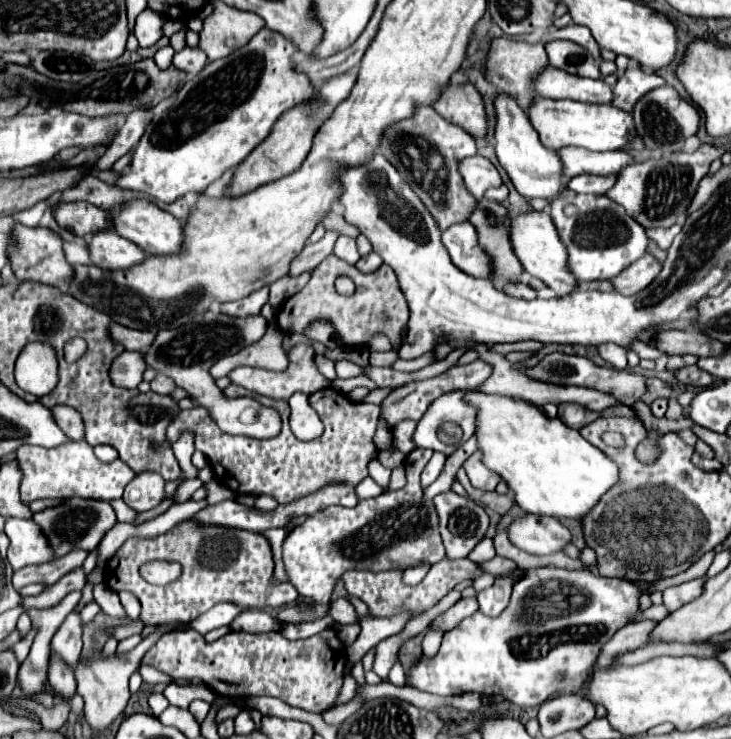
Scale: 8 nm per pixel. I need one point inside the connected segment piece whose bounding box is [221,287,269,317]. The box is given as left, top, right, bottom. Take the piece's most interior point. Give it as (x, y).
(251, 305)

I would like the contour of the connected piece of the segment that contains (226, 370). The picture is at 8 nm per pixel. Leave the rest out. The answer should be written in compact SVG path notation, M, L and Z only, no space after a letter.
M269 323L267 333L261 341L241 349L239 353L233 355L225 355L221 357L217 363L213 363L210 368L210 374L213 379L229 375L235 367L241 365L249 365L249 367L261 367L261 369L269 369L269 371L285 371L289 365L289 359L285 355L285 351L281 349L281 339L283 333L275 323Z

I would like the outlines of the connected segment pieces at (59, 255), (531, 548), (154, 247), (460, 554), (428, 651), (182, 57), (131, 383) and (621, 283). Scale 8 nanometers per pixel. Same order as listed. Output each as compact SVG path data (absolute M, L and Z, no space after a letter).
M15 223L13 233L17 239L17 247L11 253L11 267L19 281L35 281L43 285L57 285L59 281L71 281L71 277L75 275L73 265L65 259L63 239L57 233L45 227L25 227L21 223Z
M525 515L509 527L511 543L531 555L553 555L571 543L571 531L553 517Z
M137 199L125 205L117 215L113 215L113 221L115 231L121 237L139 245L145 253L149 251L149 255L175 255L183 251L183 223L147 199Z
M447 491L433 499L439 515L439 533L447 551L447 559L463 559L485 537L489 527L487 513L471 499L461 499Z
M429 631L423 639L423 655L425 657L431 657L435 651L439 651L439 645L441 645L441 631Z
M183 47L181 51L175 53L173 65L185 73L199 73L207 65L207 57L203 55L201 49L193 47Z
M123 351L121 355L115 357L109 369L109 377L113 385L119 385L123 389L137 387L141 383L143 371L145 371L145 361L139 351Z
M649 253L643 255L639 261L631 263L623 273L619 273L611 283L615 285L615 291L623 295L633 295L645 289L661 271L661 261L655 261Z

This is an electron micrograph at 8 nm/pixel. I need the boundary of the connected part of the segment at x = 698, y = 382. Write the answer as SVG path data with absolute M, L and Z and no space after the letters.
M691 365L691 367L687 367L687 369L681 369L681 371L677 373L677 379L679 379L681 383L685 383L685 385L695 387L697 391L711 387L713 381L715 381L711 373L701 371L697 365Z

